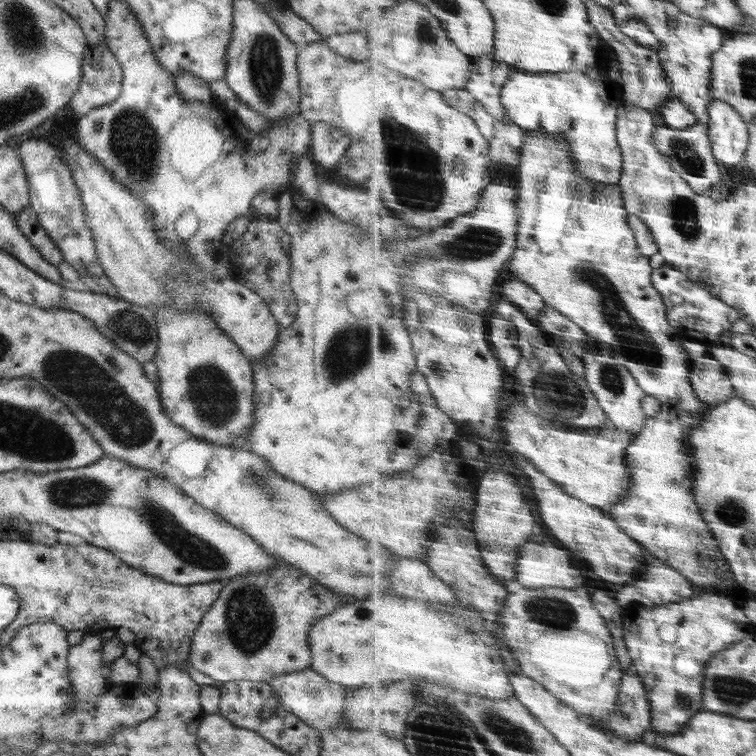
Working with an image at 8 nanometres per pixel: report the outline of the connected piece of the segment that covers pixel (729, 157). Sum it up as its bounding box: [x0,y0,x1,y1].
[709,99,751,167]

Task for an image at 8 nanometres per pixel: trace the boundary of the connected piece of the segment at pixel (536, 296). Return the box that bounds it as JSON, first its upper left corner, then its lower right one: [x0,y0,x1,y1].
[502,275,547,319]

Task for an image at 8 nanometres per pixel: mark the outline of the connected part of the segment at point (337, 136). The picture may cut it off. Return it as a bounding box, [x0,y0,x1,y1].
[309,122,352,168]

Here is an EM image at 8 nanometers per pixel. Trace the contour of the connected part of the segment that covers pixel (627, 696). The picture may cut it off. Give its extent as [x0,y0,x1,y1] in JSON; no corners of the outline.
[602,664,654,741]

